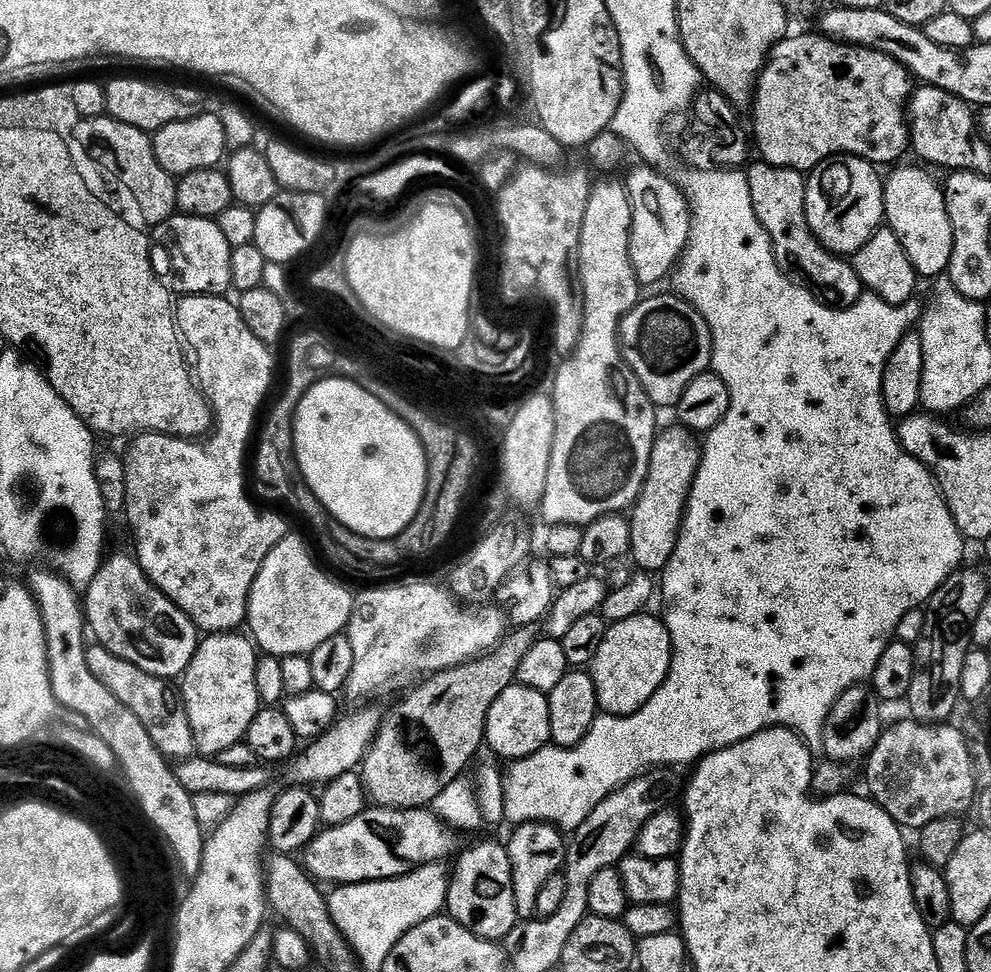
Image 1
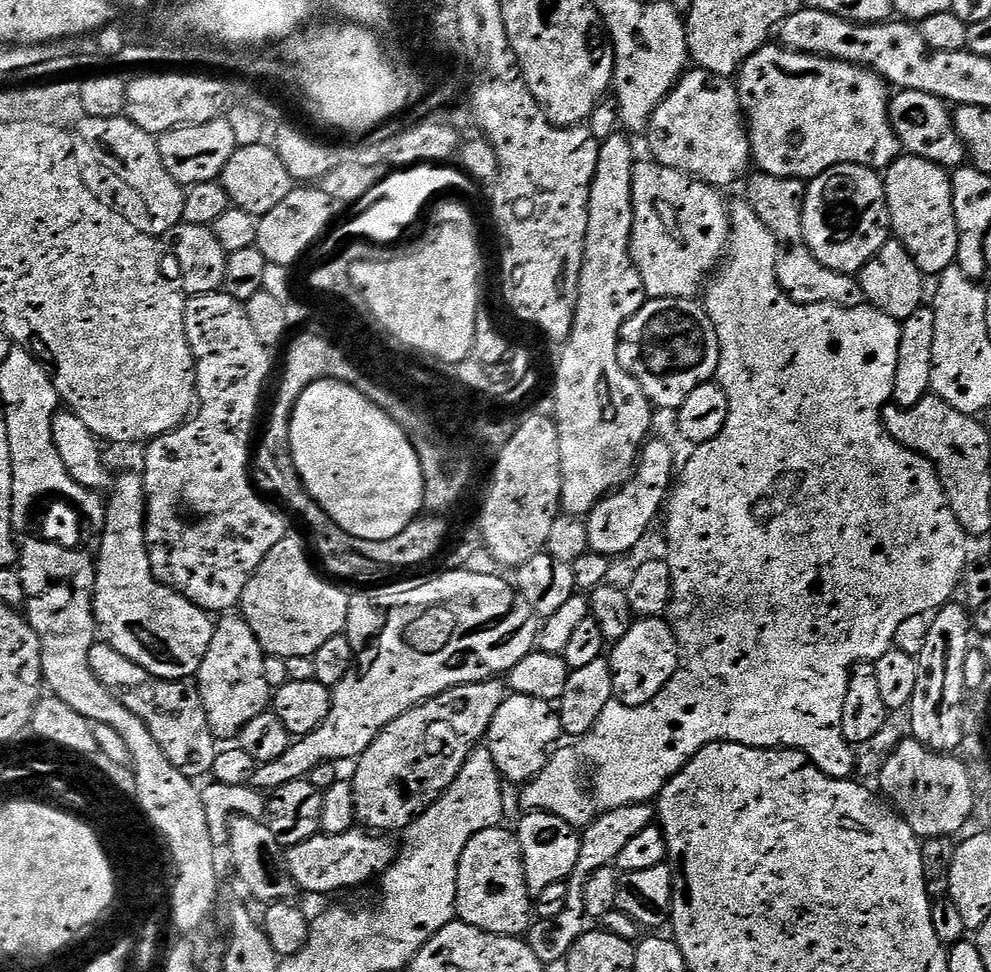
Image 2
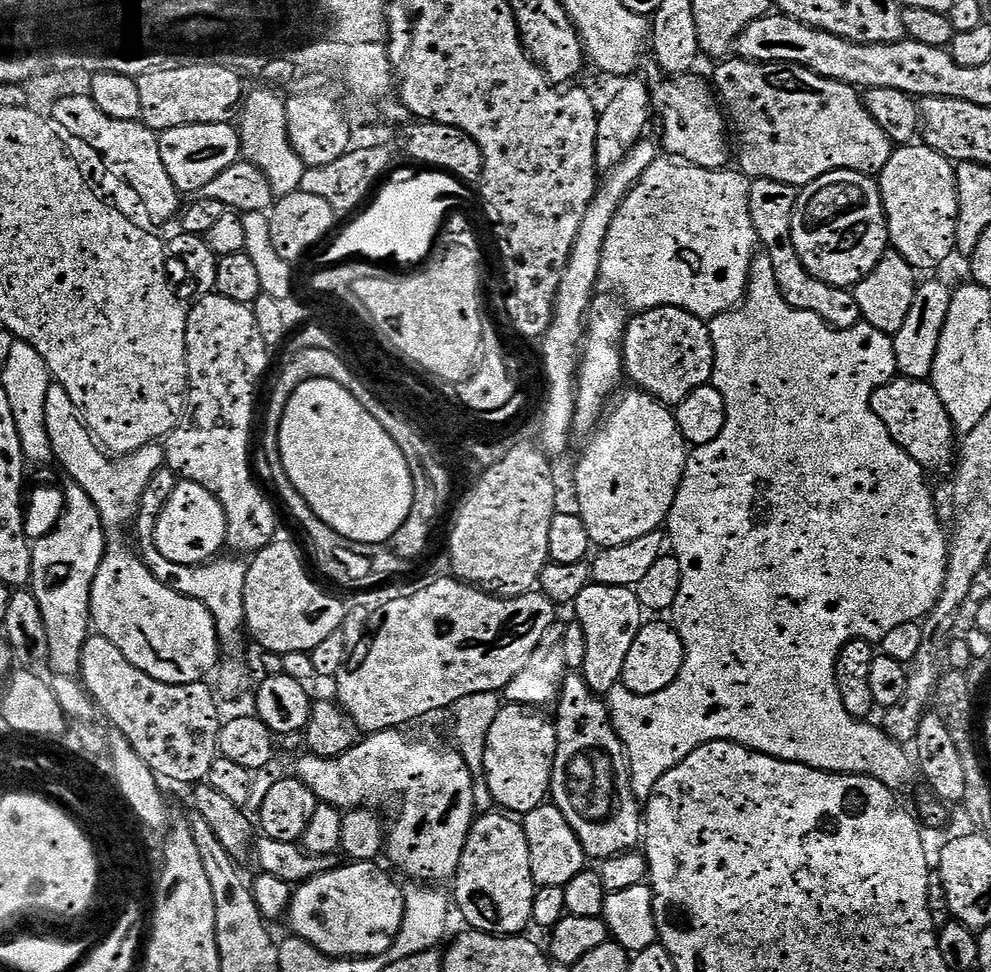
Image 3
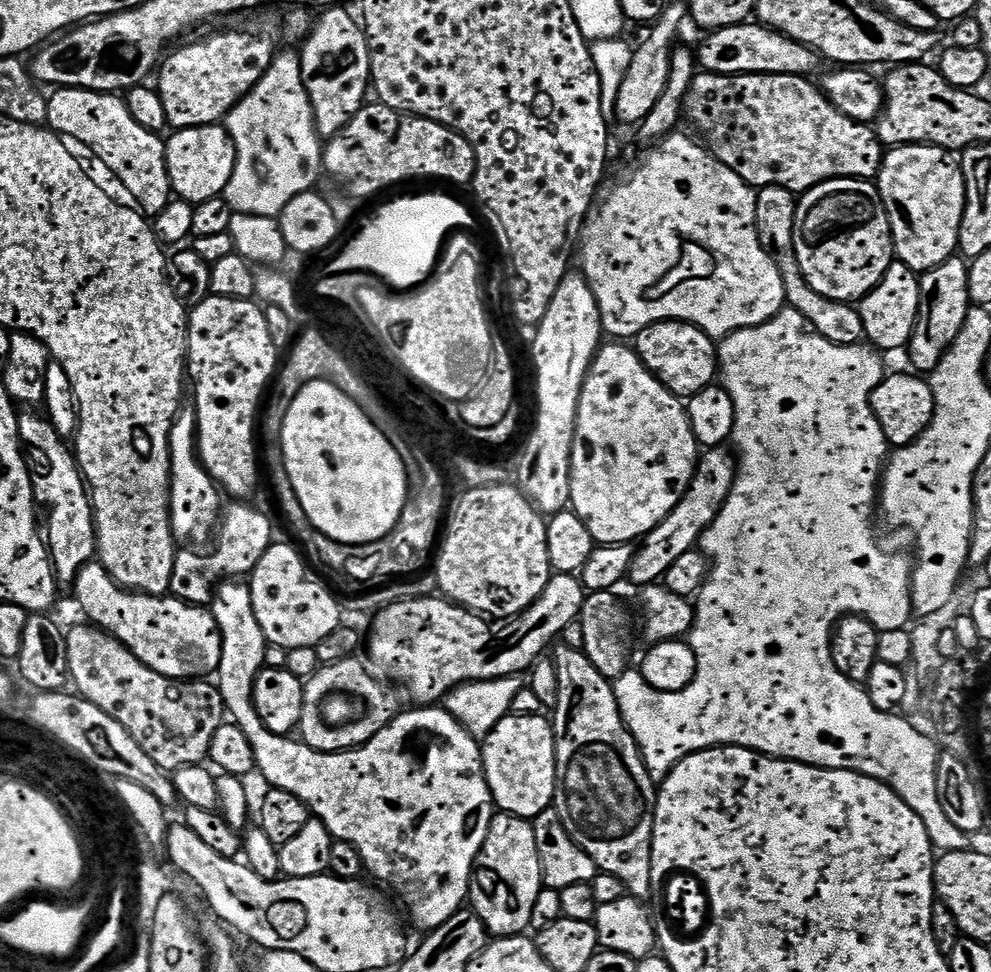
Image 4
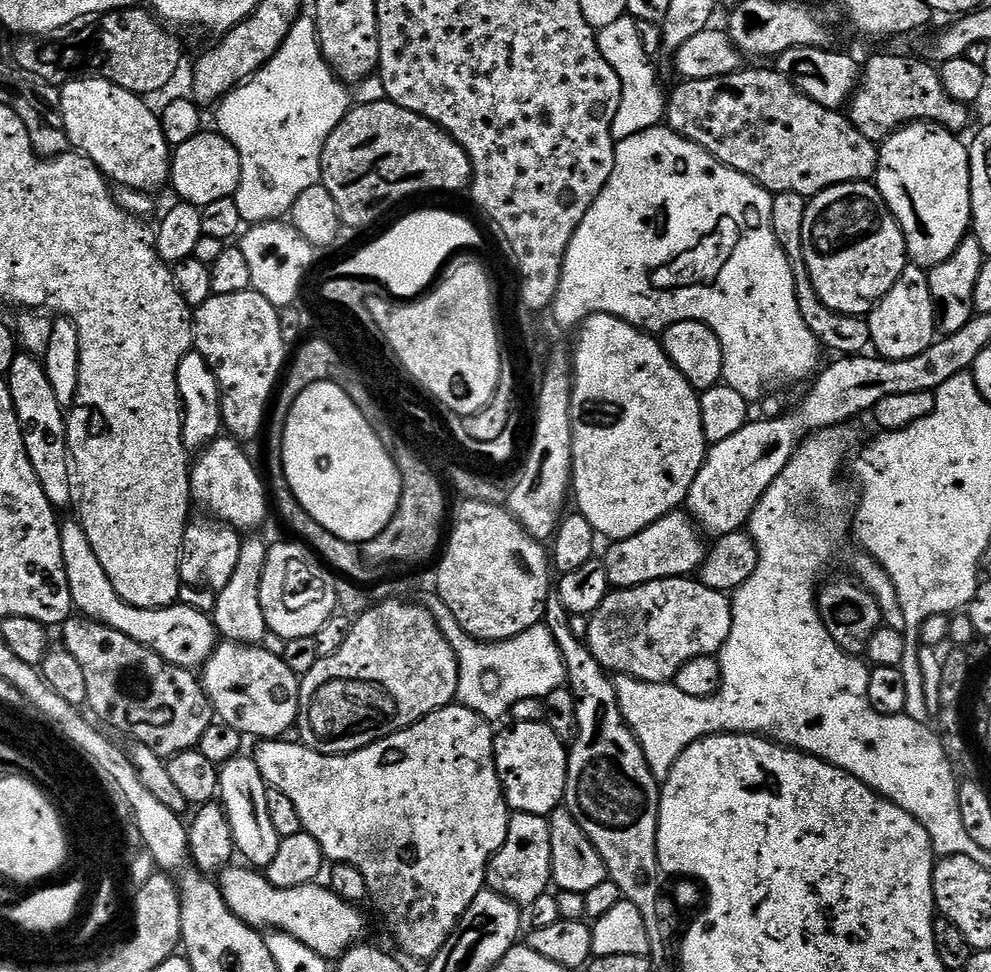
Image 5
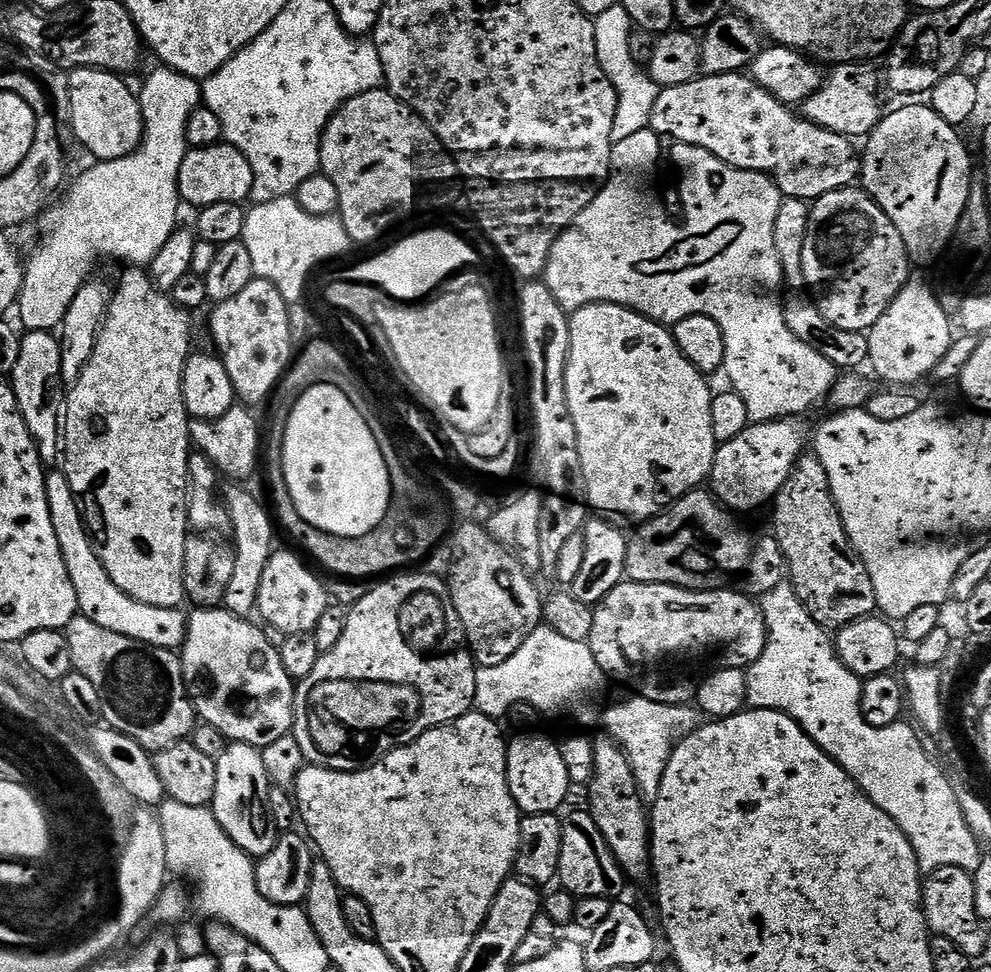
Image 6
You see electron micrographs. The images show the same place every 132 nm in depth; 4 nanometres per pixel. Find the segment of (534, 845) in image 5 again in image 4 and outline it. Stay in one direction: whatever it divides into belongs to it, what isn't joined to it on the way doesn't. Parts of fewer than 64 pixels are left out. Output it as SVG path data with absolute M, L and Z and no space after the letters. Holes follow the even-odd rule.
M495 813L472 872L469 892L472 910L482 918L491 935L498 938L521 935L531 927L535 899L542 888L541 858L531 821Z

